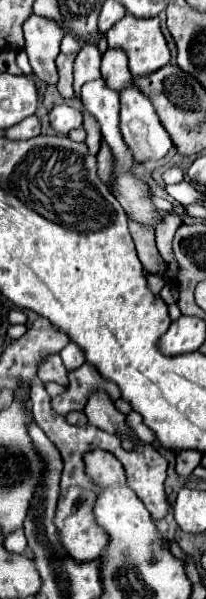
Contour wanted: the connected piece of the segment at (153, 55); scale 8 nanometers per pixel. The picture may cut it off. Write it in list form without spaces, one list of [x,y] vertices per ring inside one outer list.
[[[125,16],[107,32],[109,48],[123,48],[129,56],[131,74],[145,76],[161,66],[165,66],[171,58],[165,36],[159,26],[159,18],[135,18]]]

